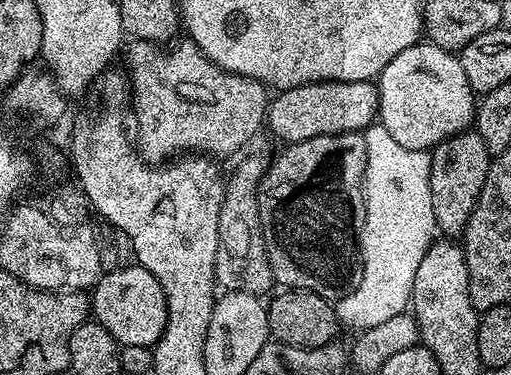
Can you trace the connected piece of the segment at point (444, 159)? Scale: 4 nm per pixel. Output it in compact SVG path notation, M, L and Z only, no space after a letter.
M466 130L439 142L432 149L429 161L431 162L431 206L435 210L435 222L446 237L457 238L462 235L471 218L471 210L475 210L475 202L483 190L483 182L487 182L487 170L491 163L491 153L483 142L483 138L476 130Z

